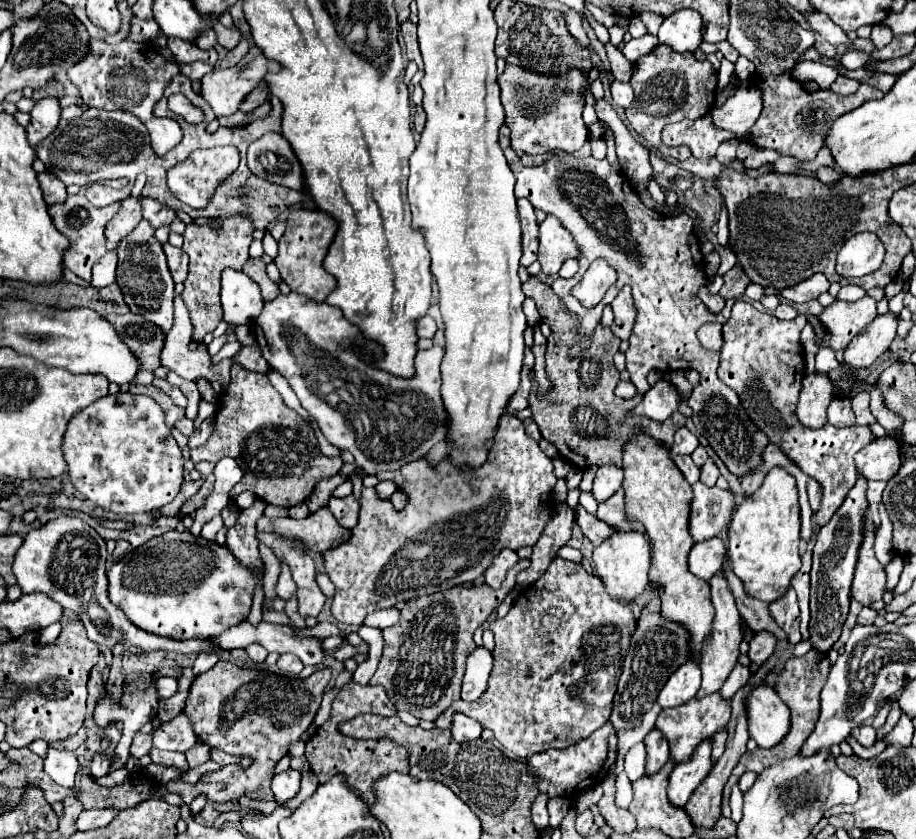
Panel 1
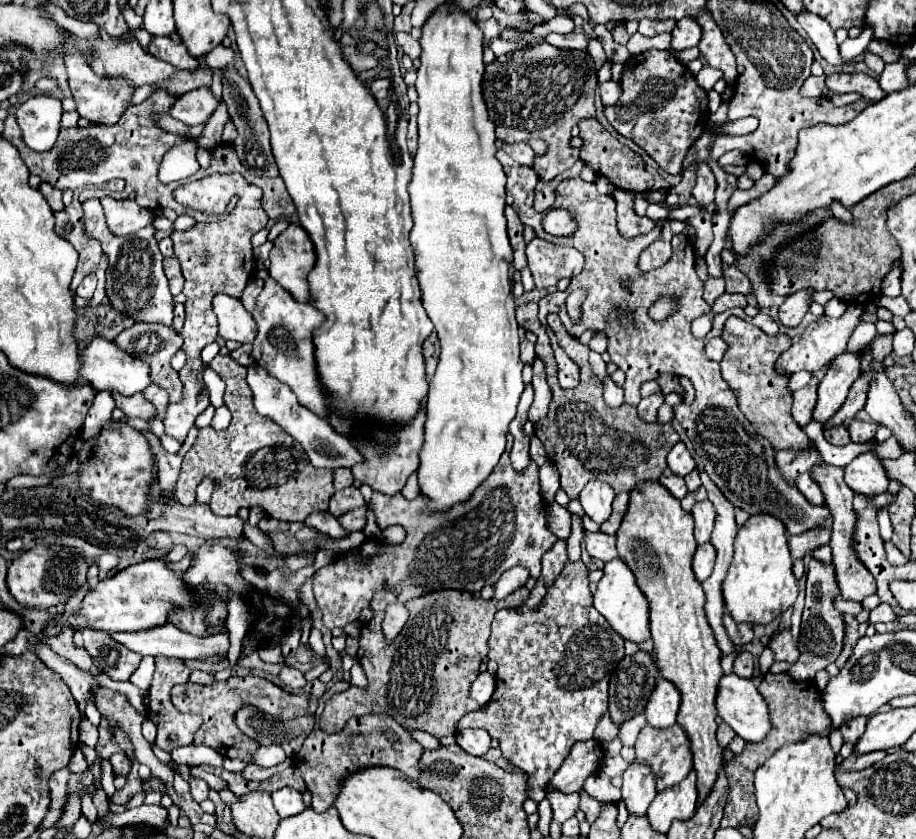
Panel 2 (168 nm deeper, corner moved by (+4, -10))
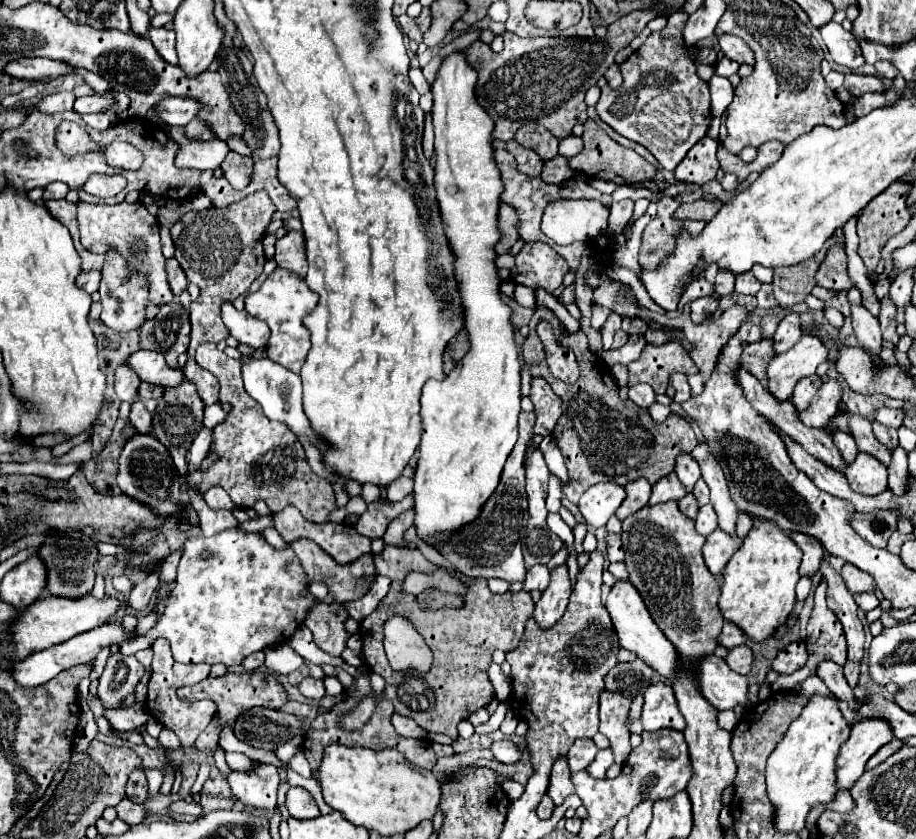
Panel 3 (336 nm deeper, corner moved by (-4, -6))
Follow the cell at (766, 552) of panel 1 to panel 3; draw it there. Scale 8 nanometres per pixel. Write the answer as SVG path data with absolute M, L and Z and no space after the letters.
M756 520L754 528L742 540L742 546L722 572L724 582L718 606L724 614L724 620L738 624L738 628L742 628L748 638L756 642L782 628L796 604L794 588L800 580L800 558L802 550L798 550L786 532L782 532L772 522Z

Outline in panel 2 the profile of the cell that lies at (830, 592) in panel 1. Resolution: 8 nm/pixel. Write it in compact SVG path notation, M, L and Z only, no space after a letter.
M812 558L808 568L806 606L802 614L802 628L800 628L800 640L798 640L800 660L794 666L790 666L790 670L786 672L794 682L812 682L816 672L832 664L842 652L844 620L842 620L842 614L836 612L836 608L832 606L832 600L838 592L840 592L838 584L834 582L834 566L824 566L822 562Z

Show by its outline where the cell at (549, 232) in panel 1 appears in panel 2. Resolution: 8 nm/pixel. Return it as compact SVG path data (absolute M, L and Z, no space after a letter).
M540 238L526 246L526 258L536 288L554 288L562 278L582 272L584 266L582 254L572 246L554 246Z

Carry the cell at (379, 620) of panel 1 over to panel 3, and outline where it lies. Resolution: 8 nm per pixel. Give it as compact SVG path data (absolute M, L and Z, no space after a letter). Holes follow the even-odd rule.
M320 602L312 606L310 614L306 616L306 626L314 634L314 642L318 648L332 656L340 656L347 646L347 640L350 634L344 628L344 622L348 618L348 612L340 608L338 614L332 614L330 606ZM335 647L338 652L335 652Z

